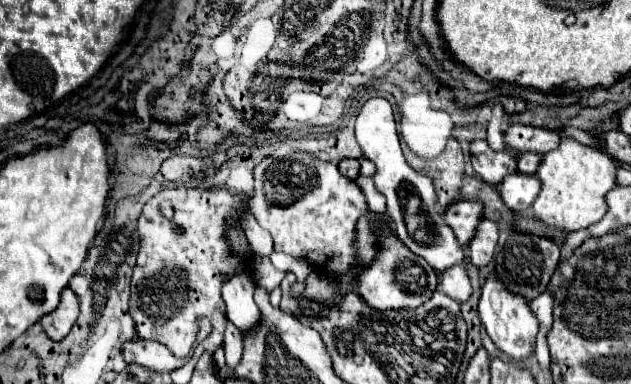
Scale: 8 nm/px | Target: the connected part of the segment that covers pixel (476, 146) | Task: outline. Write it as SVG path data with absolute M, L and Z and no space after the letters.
M482 139L470 143L470 155L472 155L472 167L474 167L474 171L486 183L498 185L498 183L502 183L502 179L506 175L512 175L512 173L518 171L516 157L512 153L508 153L506 149L494 153L488 147L488 143L482 141Z

